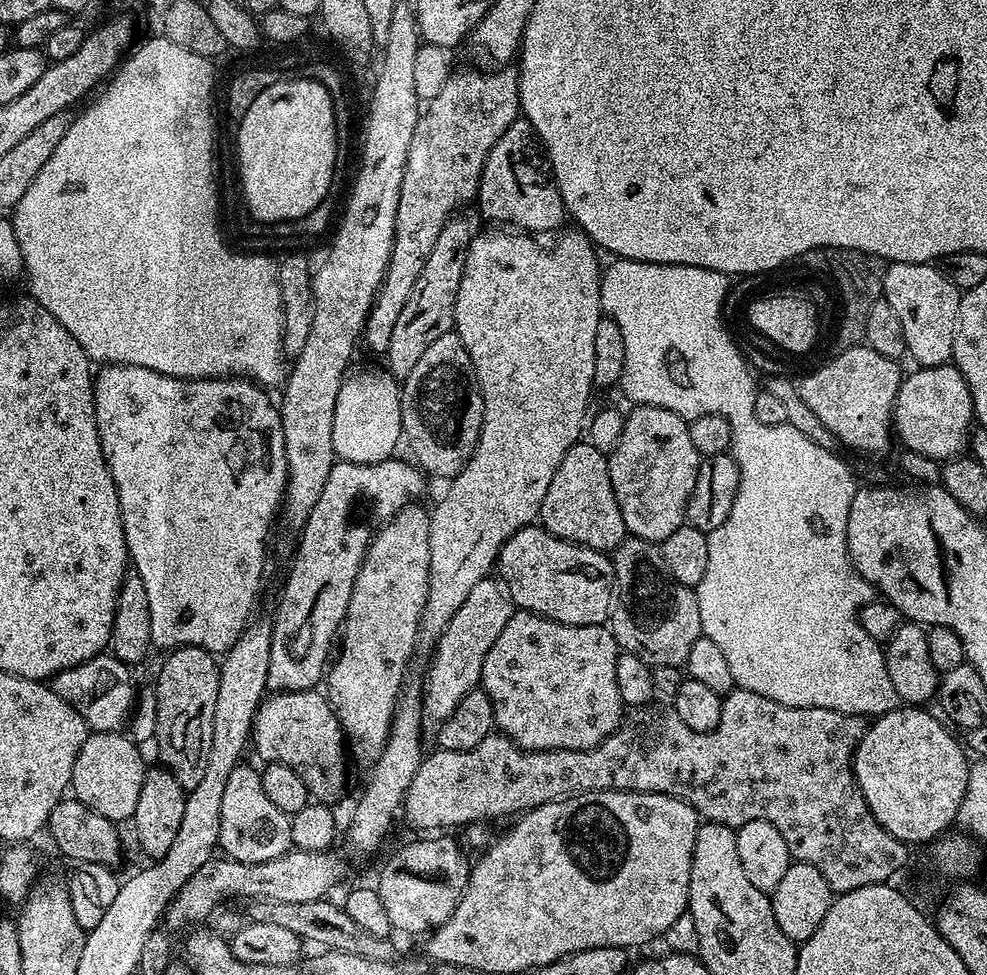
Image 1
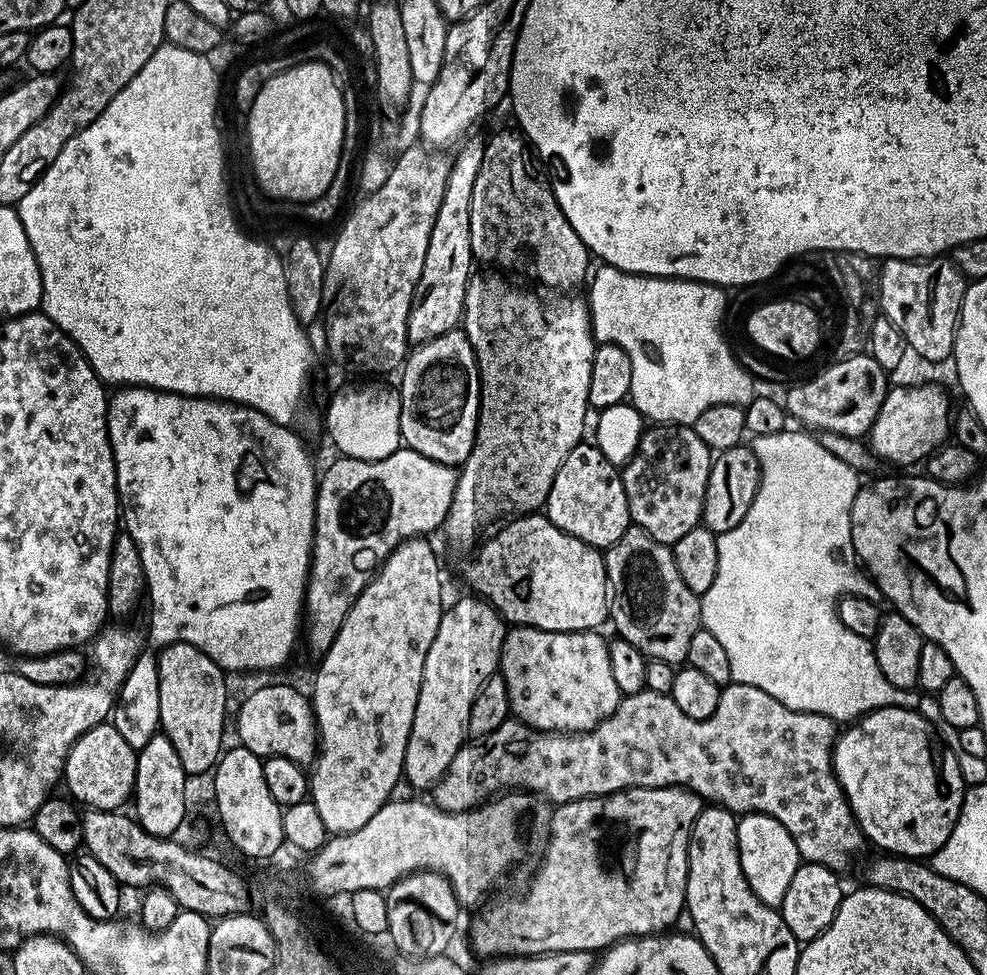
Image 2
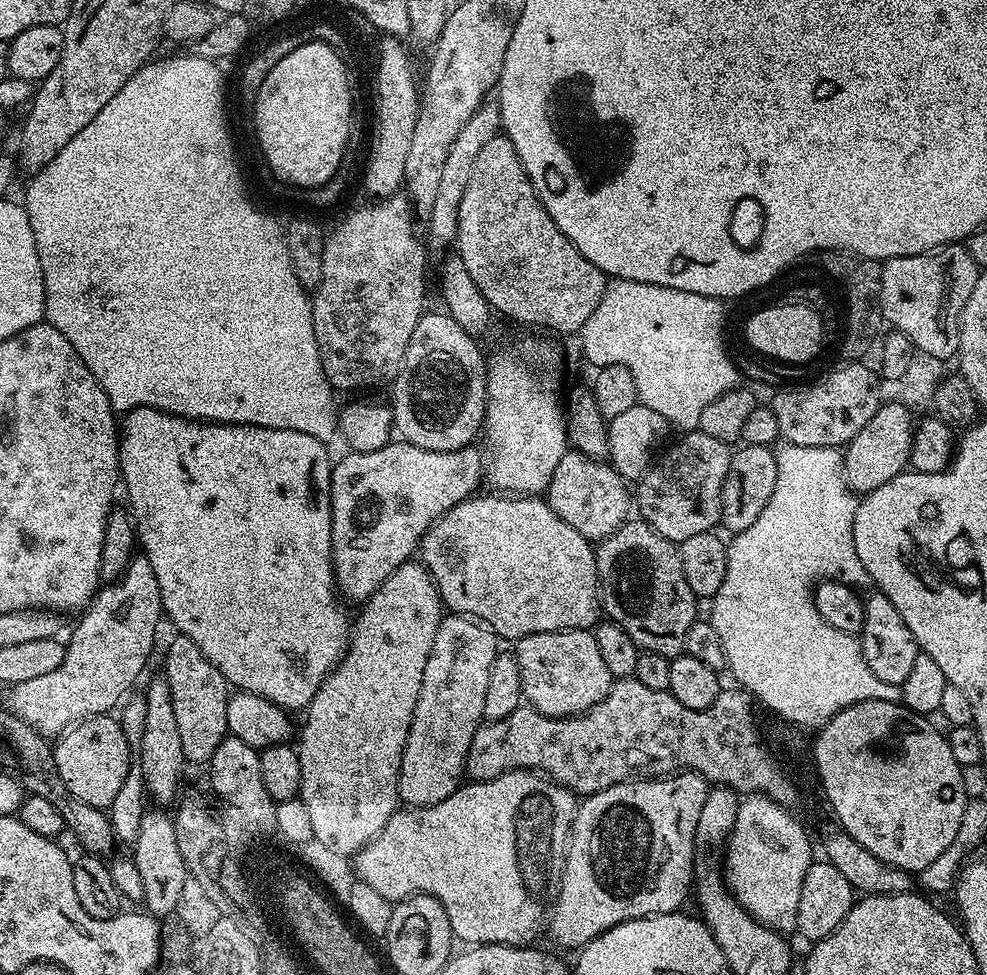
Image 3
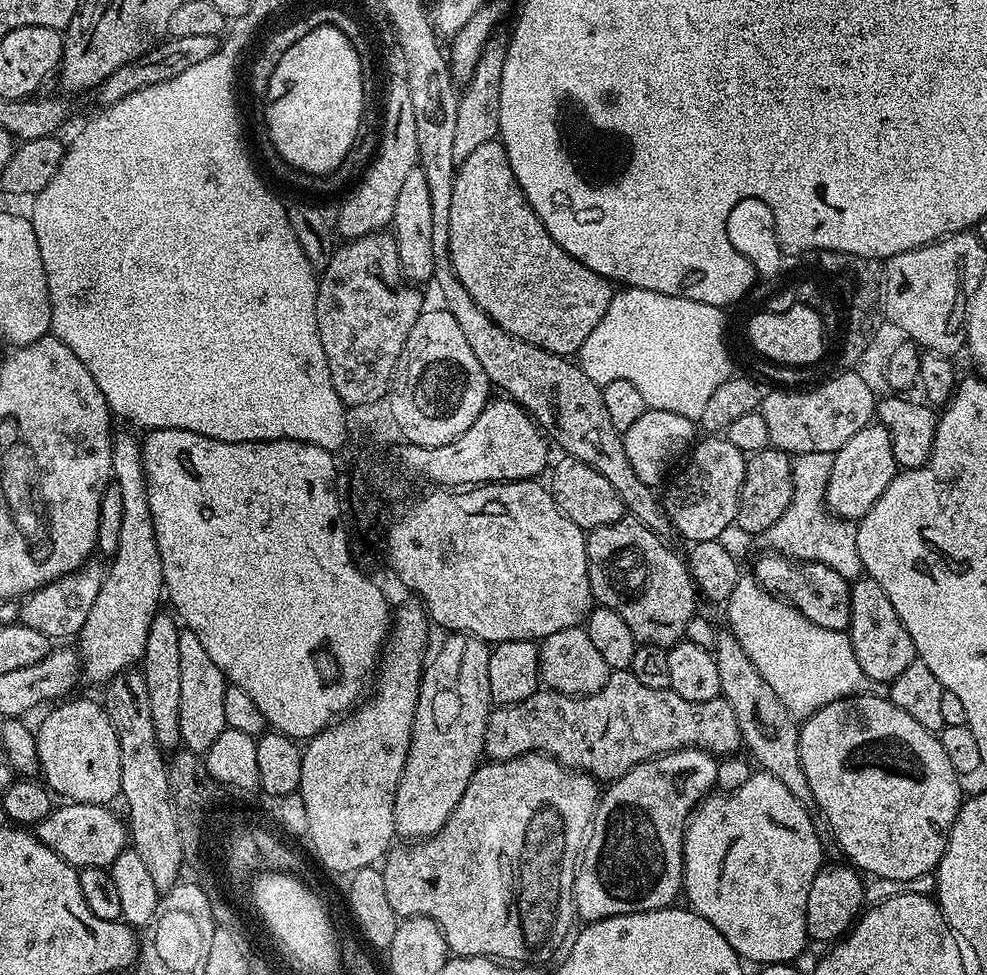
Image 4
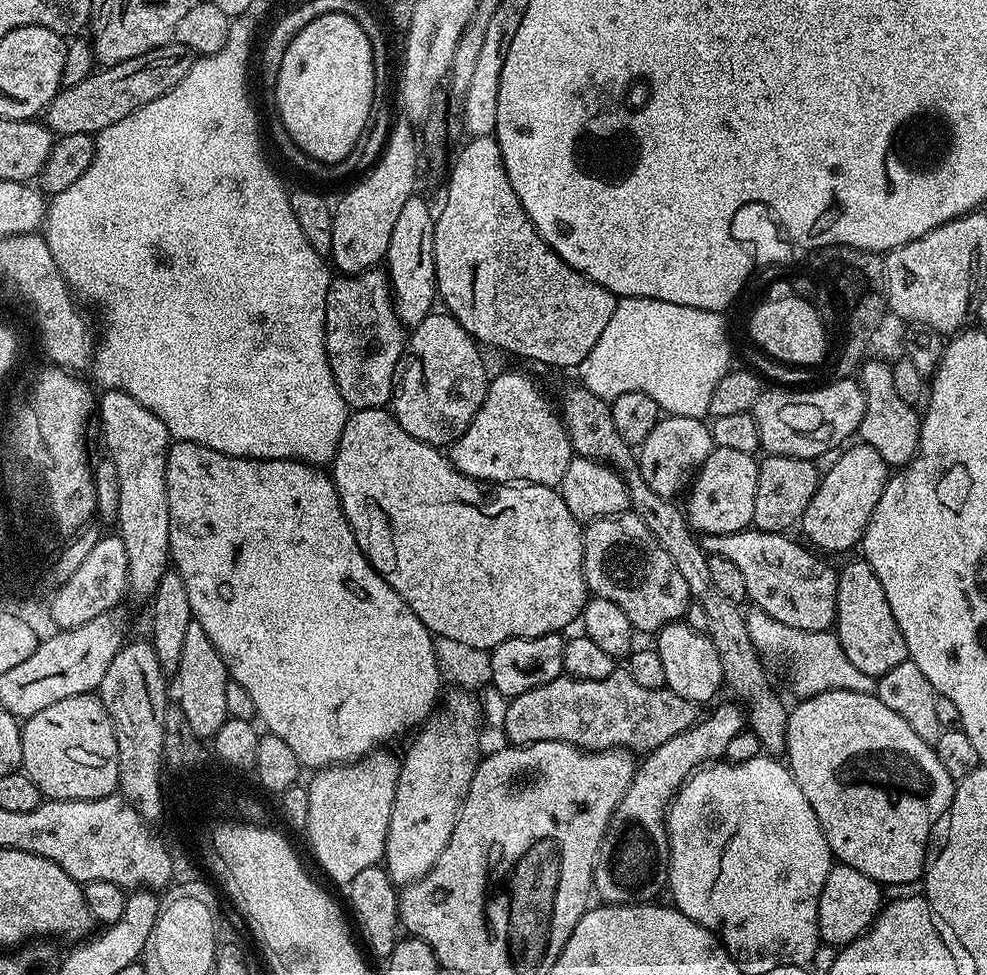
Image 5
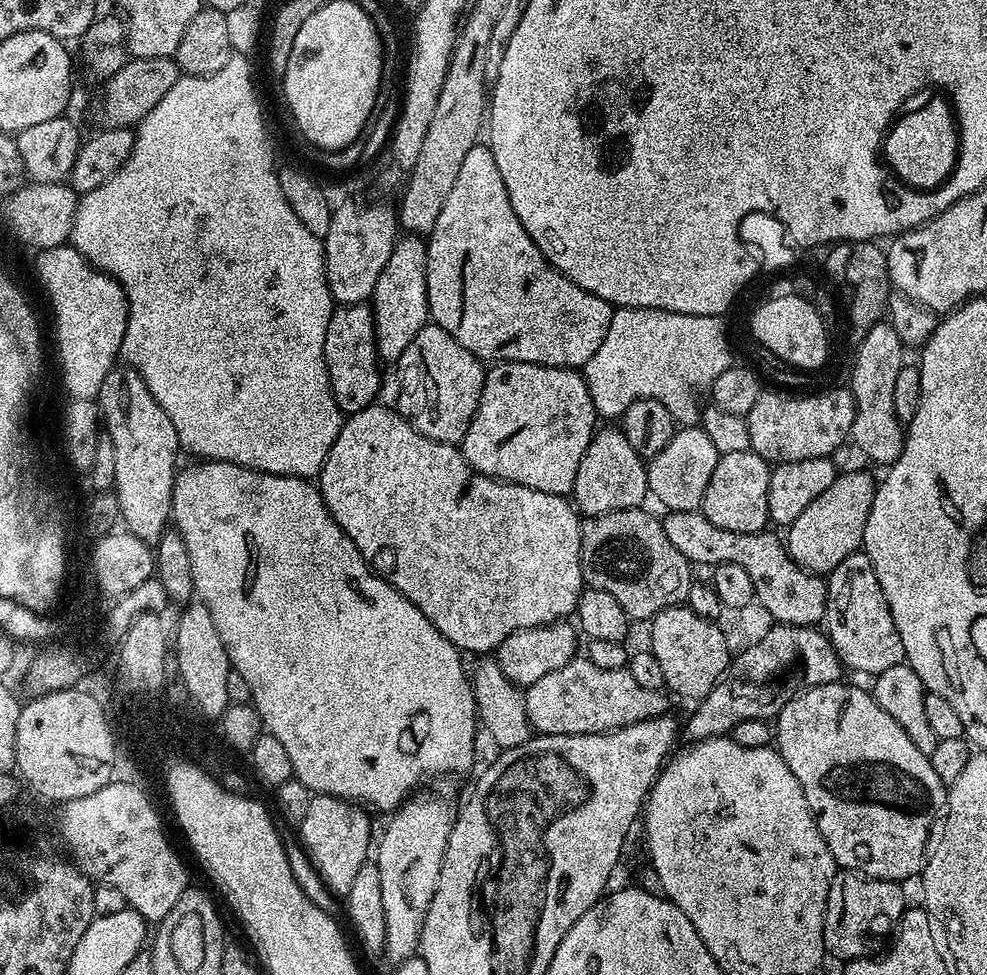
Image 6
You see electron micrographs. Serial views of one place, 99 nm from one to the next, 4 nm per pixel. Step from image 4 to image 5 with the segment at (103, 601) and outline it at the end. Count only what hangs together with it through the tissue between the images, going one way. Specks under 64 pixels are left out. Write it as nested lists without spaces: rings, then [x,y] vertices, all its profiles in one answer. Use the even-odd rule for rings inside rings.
[[[113,388],[98,400],[100,432],[104,435],[107,459],[118,466],[118,518],[115,527],[125,544],[129,563],[127,591],[150,598],[155,594],[162,574],[169,571],[170,510],[166,490],[166,462],[170,437],[162,418],[150,414],[142,402]]]

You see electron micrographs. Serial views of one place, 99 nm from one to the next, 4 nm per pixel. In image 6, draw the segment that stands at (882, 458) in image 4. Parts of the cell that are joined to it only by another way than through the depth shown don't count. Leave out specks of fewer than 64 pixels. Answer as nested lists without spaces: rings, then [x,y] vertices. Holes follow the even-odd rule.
[[[852,470],[841,471],[836,481],[824,493],[818,494],[818,498],[814,498],[814,502],[810,502],[810,506],[806,506],[806,510],[802,510],[802,514],[798,514],[798,518],[794,518],[792,524],[787,525],[786,547],[788,552],[794,558],[794,562],[800,568],[805,568],[807,572],[827,574],[834,570],[834,566],[838,566],[838,562],[842,562],[842,558],[861,551],[866,518],[870,518],[870,506],[874,506],[874,494],[878,487],[878,480],[868,472],[848,471]]]

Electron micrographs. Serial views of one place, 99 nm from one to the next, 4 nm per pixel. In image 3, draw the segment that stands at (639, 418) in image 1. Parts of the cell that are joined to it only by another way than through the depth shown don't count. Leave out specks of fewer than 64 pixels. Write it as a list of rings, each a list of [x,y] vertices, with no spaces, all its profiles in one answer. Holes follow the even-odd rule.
[[[688,430],[677,444],[672,444],[644,473],[634,488],[634,504],[640,507],[639,519],[644,520],[662,538],[679,546],[686,538],[694,534],[713,531],[720,524],[722,510],[722,486],[726,482],[726,474],[730,470],[733,449],[718,438],[710,438],[710,434],[699,430]]]

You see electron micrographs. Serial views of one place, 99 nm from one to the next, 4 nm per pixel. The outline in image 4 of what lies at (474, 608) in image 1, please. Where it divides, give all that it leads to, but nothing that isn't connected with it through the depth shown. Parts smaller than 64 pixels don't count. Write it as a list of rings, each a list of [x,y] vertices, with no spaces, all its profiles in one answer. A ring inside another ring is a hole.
[[[464,632],[445,635],[436,657],[427,661],[412,723],[410,750],[394,802],[396,836],[419,842],[433,836],[450,818],[466,794],[470,778],[482,763],[488,717],[494,707],[490,694],[489,645]]]

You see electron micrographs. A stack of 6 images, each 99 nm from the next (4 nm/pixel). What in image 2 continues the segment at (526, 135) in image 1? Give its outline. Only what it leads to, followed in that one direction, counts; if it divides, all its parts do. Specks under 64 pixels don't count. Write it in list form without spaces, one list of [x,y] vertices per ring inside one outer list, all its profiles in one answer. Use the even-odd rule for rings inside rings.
[[[519,131],[496,132],[487,137],[482,167],[474,182],[474,198],[470,198],[472,255],[479,263],[497,264],[505,268],[500,269],[505,273],[517,272],[564,292],[560,294],[568,294],[571,288],[589,279],[590,253],[574,226],[566,222],[549,181],[540,180],[532,169],[532,160],[534,164],[530,145]]]

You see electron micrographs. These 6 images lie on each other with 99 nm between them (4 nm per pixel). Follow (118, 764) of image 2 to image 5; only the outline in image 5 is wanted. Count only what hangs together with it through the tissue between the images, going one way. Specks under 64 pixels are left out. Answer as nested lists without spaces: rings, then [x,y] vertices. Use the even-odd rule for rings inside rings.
[[[91,692],[74,694],[74,698],[62,698],[62,702],[54,702],[46,706],[46,710],[38,710],[38,714],[27,717],[23,721],[20,741],[22,742],[22,770],[34,782],[34,786],[38,786],[41,797],[49,800],[97,800],[113,795],[119,789],[118,747],[114,740],[114,730],[111,729],[110,716],[99,695]]]

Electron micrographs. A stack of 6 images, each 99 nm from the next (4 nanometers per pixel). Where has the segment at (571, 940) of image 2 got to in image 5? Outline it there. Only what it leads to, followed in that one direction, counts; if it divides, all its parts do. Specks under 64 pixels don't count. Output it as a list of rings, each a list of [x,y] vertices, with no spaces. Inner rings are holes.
[[[717,703],[708,717],[697,719],[682,734],[662,742],[639,761],[632,784],[622,794],[604,835],[606,858],[596,861],[592,875],[595,895],[606,904],[647,904],[655,901],[668,882],[668,805],[684,781],[709,762],[724,756],[726,742],[745,731],[746,716],[741,705]],[[720,704],[720,705],[719,705]],[[608,856],[608,860],[607,860]]]

